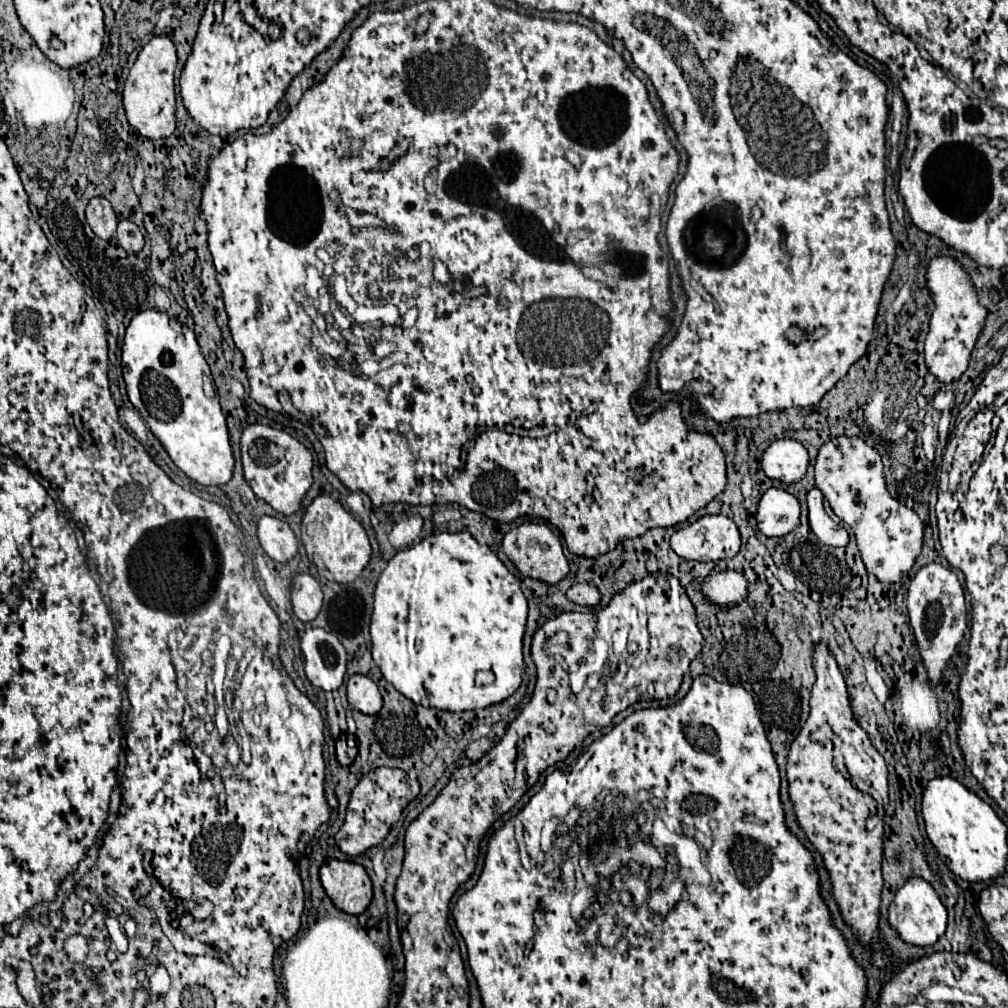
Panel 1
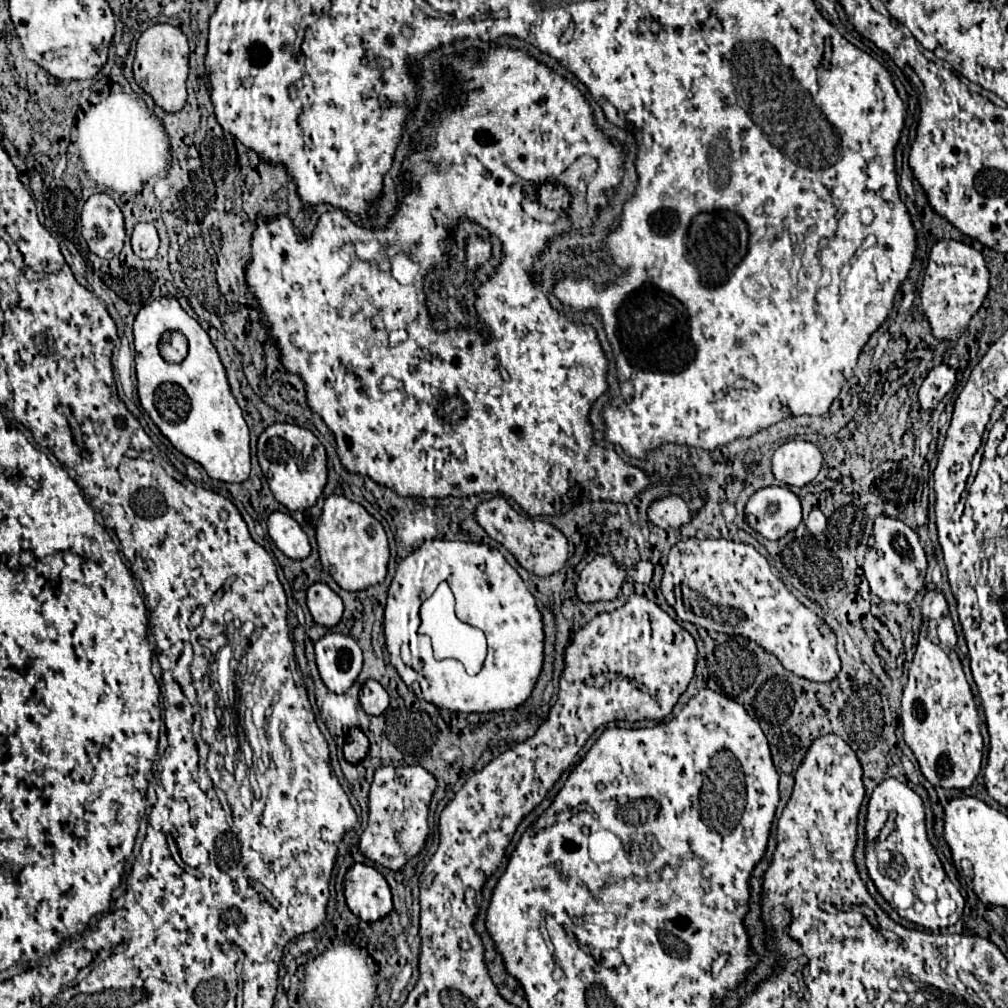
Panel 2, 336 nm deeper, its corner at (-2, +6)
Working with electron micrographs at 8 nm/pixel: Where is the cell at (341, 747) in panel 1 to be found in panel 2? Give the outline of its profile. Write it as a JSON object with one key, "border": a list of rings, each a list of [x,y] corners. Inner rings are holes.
{"border":[[[357,727],[349,729],[347,737],[345,737],[345,745],[343,745],[343,753],[345,753],[345,759],[349,763],[359,763],[365,759],[369,751],[369,740],[365,737],[365,733]]]}

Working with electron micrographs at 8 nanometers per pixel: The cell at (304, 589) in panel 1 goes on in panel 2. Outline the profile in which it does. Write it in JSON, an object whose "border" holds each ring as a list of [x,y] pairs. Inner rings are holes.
{"border":[[[315,583],[307,589],[307,607],[315,619],[325,627],[333,627],[341,621],[343,601],[341,597],[325,583]]]}

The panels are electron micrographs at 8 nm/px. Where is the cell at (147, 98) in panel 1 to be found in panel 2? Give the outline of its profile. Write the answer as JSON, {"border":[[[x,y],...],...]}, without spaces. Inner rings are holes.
{"border":[[[169,23],[149,27],[137,41],[137,55],[133,63],[133,73],[137,83],[145,93],[153,97],[153,101],[169,113],[177,113],[183,109],[187,101],[187,73],[189,73],[189,43],[179,27]]]}

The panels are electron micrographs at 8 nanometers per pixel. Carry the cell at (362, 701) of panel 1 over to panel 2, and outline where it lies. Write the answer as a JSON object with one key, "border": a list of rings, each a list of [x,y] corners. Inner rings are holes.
{"border":[[[367,681],[361,687],[359,701],[367,715],[381,715],[389,707],[389,695],[377,681]]]}

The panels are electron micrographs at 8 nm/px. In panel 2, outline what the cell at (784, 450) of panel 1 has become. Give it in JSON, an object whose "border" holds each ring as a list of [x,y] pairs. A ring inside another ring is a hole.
{"border":[[[789,441],[773,453],[773,475],[789,487],[803,487],[817,477],[821,459],[821,451],[813,443]]]}

